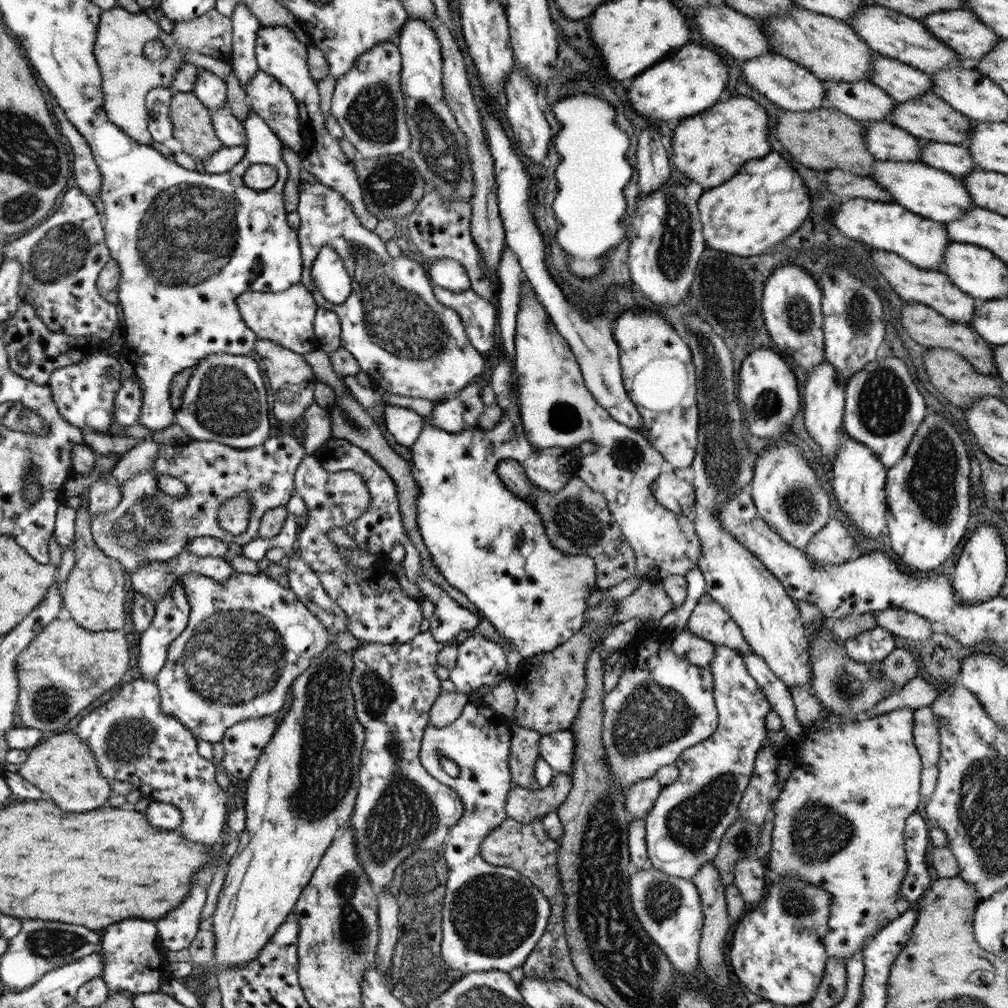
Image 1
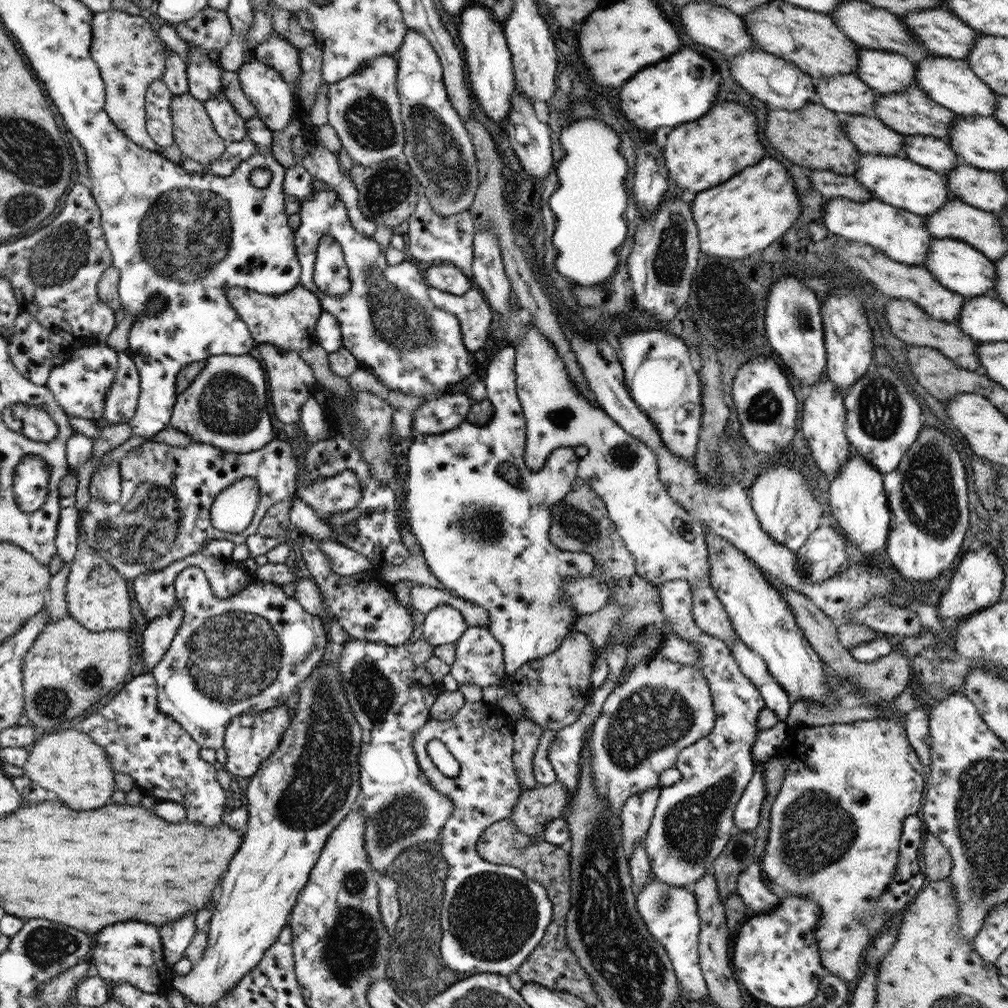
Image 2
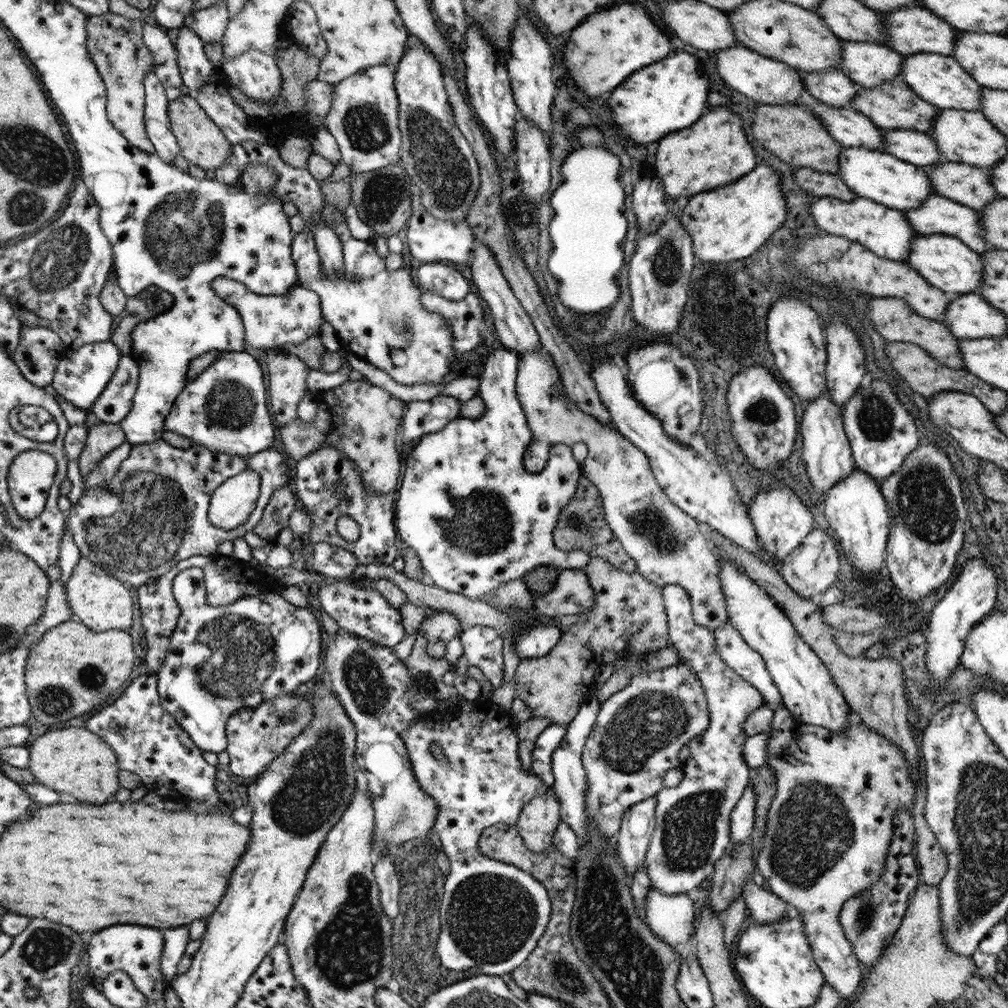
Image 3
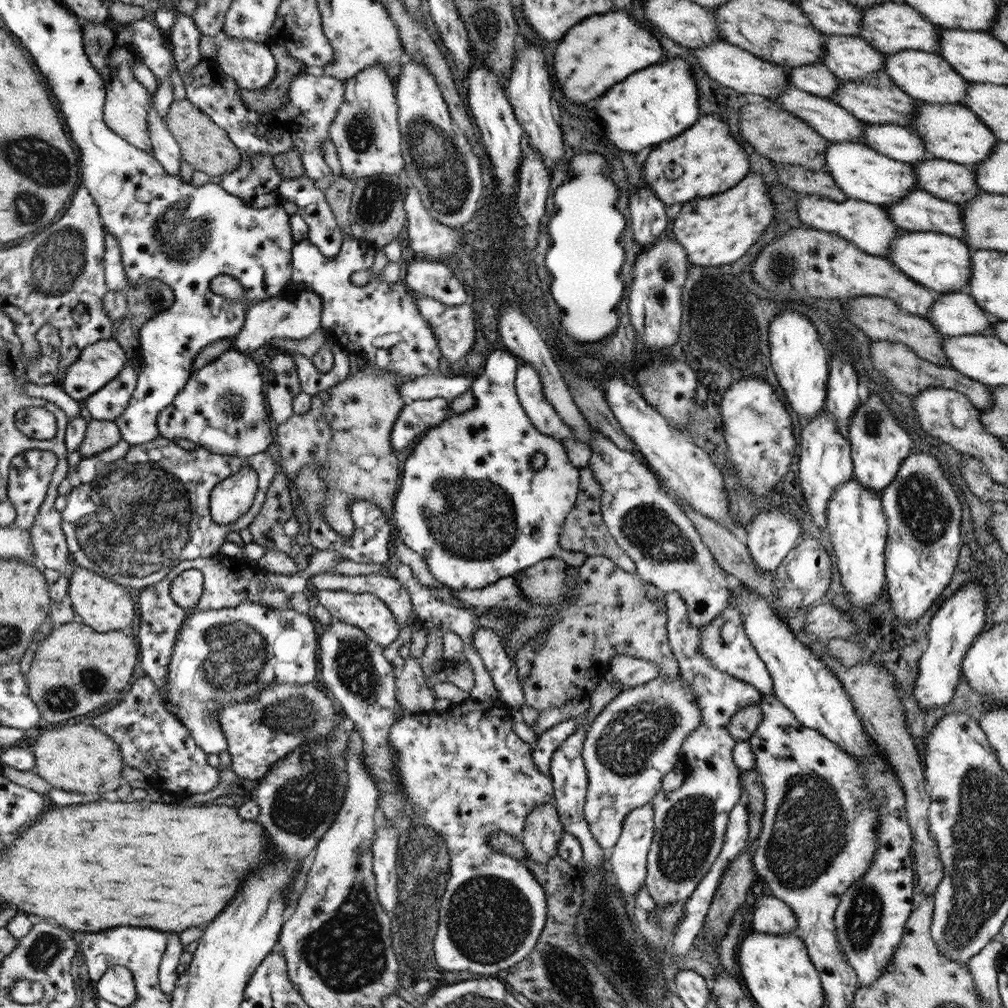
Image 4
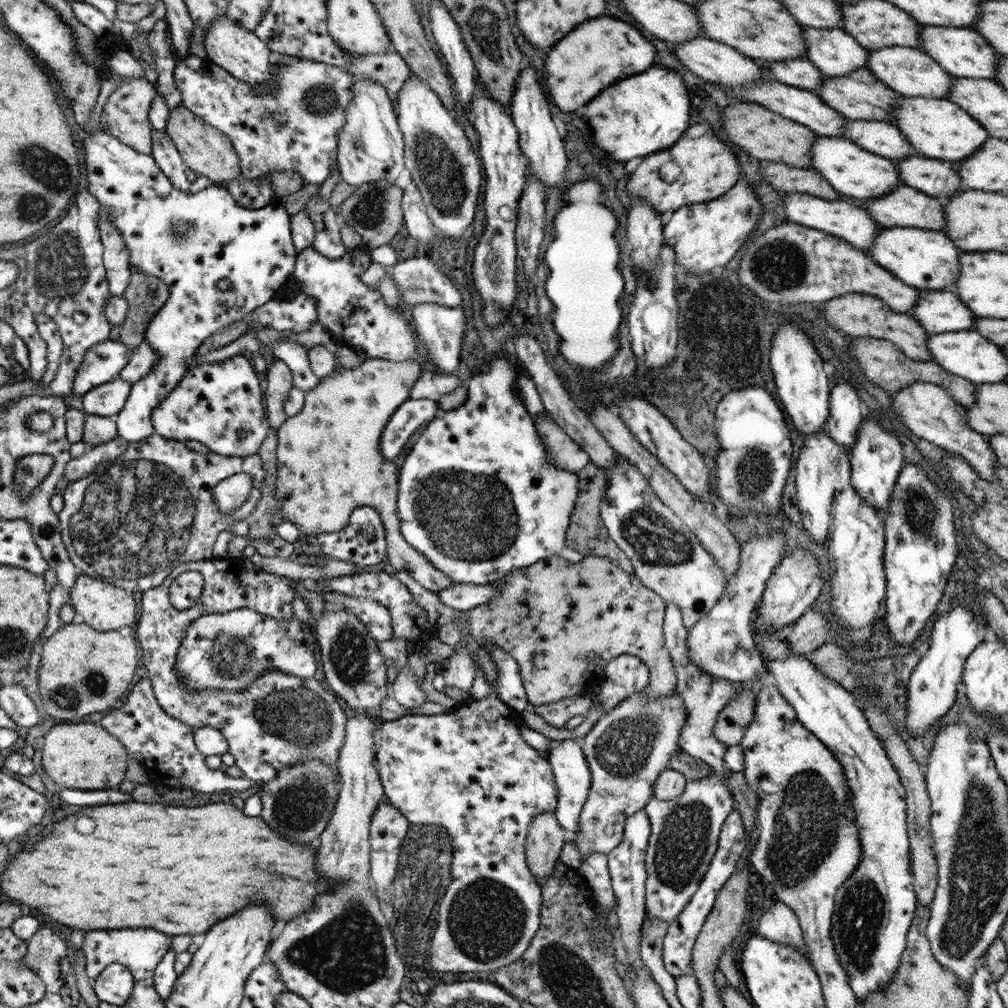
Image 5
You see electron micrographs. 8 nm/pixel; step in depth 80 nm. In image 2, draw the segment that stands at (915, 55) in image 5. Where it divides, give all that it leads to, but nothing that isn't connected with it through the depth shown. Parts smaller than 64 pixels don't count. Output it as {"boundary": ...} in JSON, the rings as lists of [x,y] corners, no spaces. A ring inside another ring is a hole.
{"boundary":[[[930,56],[914,63],[917,84],[936,104],[966,117],[992,117],[997,94],[970,68],[965,59]]]}

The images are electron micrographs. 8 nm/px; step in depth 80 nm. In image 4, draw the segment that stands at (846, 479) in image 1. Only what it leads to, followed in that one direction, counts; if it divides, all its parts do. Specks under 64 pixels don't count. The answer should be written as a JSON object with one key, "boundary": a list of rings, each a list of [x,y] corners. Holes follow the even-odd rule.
{"boundary":[[[854,477],[840,486],[828,501],[825,528],[828,530],[834,562],[840,573],[841,586],[849,595],[852,606],[868,608],[883,592],[885,581],[885,550],[888,524],[881,496],[862,488]]]}

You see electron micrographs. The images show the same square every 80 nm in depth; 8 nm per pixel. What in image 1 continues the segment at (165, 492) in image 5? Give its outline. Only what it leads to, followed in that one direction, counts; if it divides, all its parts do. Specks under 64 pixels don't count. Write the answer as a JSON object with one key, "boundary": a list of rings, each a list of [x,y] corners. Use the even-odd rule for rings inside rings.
{"boundary":[[[291,433],[269,438],[265,445],[258,446],[250,450],[236,450],[230,446],[214,441],[196,441],[191,440],[187,445],[167,446],[162,444],[152,471],[138,475],[130,481],[124,483],[121,488],[121,504],[108,513],[98,513],[92,518],[92,535],[101,549],[109,554],[110,558],[115,558],[123,564],[123,569],[128,570],[130,574],[134,569],[141,568],[146,563],[164,562],[173,560],[180,553],[186,551],[186,546],[196,537],[211,536],[221,539],[226,543],[235,542],[243,547],[245,544],[256,540],[259,537],[261,529],[261,519],[265,517],[271,509],[286,507],[288,501],[296,493],[296,475],[302,462],[308,456],[305,450],[305,443],[293,439]],[[158,475],[168,475],[184,482],[188,489],[188,494],[183,498],[173,498],[162,492],[158,487]],[[268,482],[268,491],[262,492],[262,488]],[[248,493],[250,497],[250,524],[243,534],[232,535],[221,530],[216,520],[216,514],[221,504],[234,495]]]}

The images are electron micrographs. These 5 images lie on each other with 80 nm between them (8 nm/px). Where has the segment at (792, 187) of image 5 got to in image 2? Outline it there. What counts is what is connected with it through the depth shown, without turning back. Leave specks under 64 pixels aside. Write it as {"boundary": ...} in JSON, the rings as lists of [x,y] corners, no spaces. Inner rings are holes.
{"boundary":[[[811,169],[811,172],[814,188],[827,198],[843,198],[856,202],[874,198],[873,194],[852,176],[820,169]]]}

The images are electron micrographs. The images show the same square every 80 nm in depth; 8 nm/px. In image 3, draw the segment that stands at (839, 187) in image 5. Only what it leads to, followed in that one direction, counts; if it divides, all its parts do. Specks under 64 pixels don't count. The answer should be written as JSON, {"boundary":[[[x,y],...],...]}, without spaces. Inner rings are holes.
{"boundary":[[[843,147],[839,158],[838,175],[843,178],[850,190],[853,190],[858,197],[869,198],[899,211],[918,208],[931,194],[936,193],[927,173],[927,169],[923,167],[900,160],[891,154],[864,147]]]}

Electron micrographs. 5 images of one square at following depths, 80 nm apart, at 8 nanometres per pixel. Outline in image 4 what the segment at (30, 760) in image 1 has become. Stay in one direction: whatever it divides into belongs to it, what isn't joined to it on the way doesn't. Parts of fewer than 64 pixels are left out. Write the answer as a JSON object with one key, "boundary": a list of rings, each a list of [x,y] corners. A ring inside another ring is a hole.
{"boundary":[[[92,724],[64,725],[44,732],[28,746],[36,759],[34,772],[54,788],[80,794],[104,794],[116,790],[122,782],[120,746]]]}

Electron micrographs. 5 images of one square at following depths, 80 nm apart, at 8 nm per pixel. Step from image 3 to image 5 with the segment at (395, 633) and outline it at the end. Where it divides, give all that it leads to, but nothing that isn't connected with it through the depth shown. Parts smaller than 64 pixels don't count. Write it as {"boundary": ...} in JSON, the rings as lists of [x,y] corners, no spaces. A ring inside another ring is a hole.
{"boundary":[[[322,591],[323,599],[328,607],[346,609],[356,615],[369,629],[369,634],[380,642],[390,640],[393,636],[393,621],[388,608],[372,597],[352,598],[342,593]]]}

